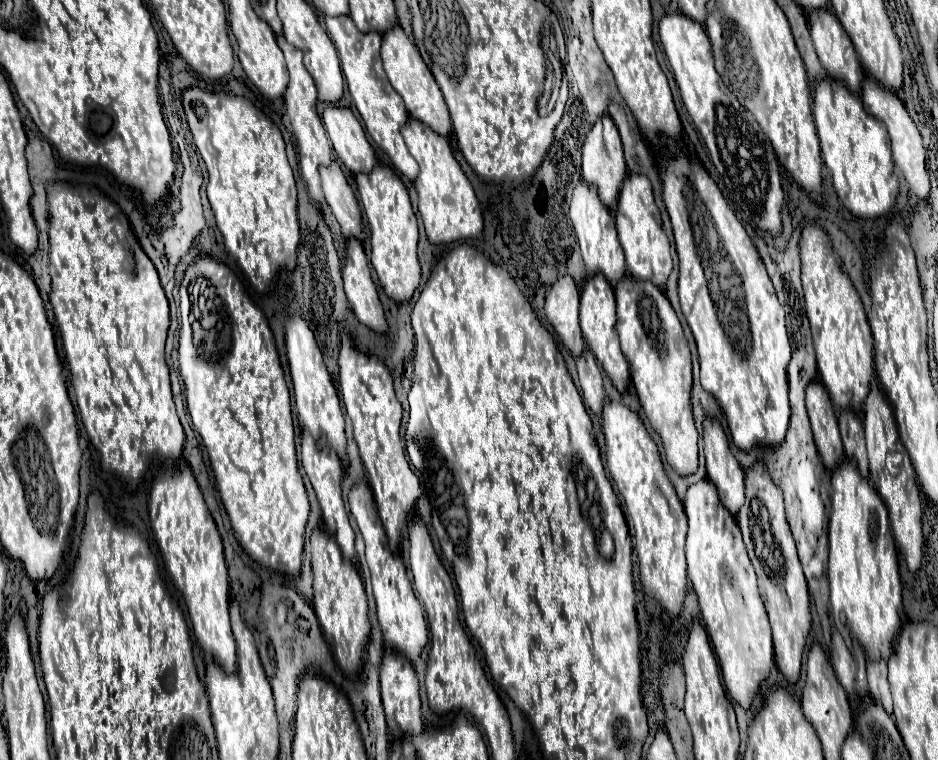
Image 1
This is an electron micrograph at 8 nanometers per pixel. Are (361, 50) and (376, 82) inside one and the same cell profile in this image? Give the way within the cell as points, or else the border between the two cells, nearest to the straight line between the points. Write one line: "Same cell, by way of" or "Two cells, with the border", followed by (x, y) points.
Same cell, by way of (361, 72)

